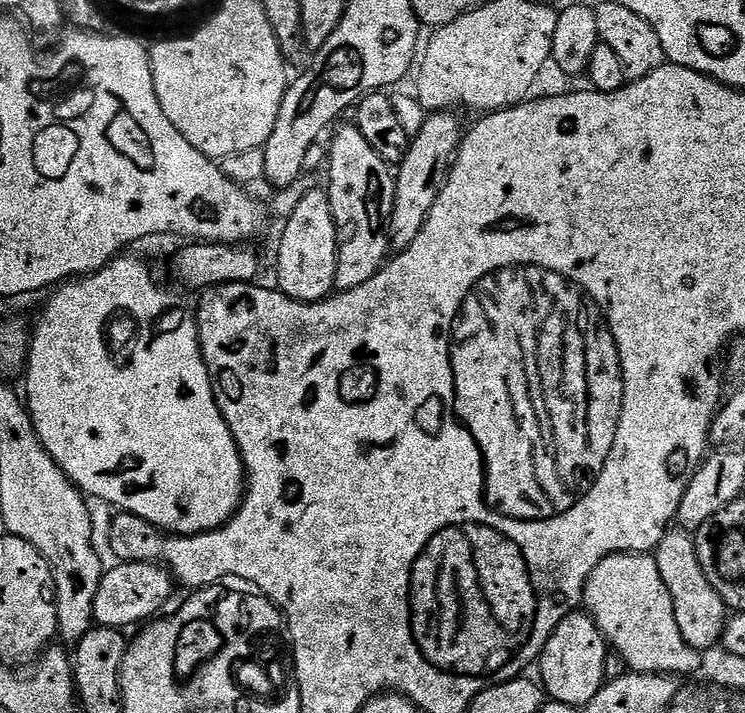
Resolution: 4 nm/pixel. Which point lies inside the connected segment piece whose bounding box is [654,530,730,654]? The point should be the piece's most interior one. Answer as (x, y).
(701, 615)

